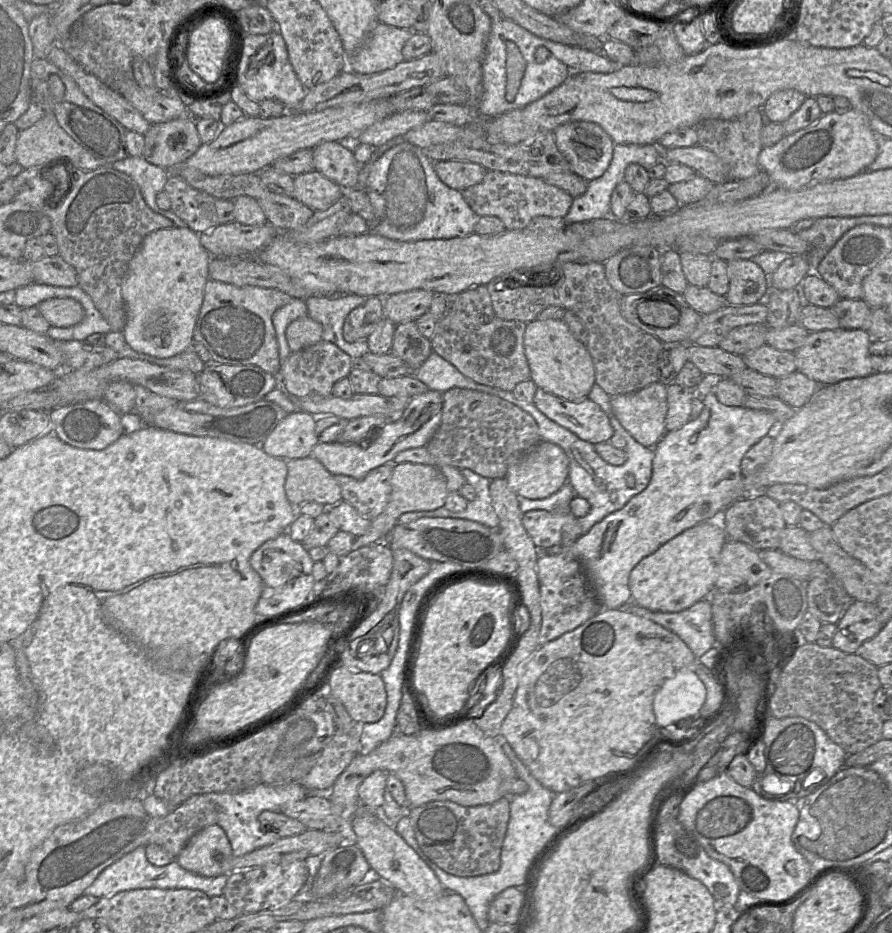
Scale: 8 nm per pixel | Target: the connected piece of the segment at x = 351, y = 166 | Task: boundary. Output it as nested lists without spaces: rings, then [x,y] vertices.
[[[348,141],[323,142],[312,149],[314,170],[343,189],[357,187],[360,164],[355,160]]]

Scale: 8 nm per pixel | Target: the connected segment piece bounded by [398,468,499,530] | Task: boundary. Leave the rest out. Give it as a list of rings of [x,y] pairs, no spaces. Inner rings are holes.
[[[460,469],[466,483],[472,485],[476,491],[476,498],[469,502],[467,508],[461,512],[451,512],[445,507],[440,507],[432,511],[415,511],[403,513],[398,523],[410,523],[423,517],[431,518],[456,518],[478,522],[489,528],[499,530],[499,518],[492,506],[490,495],[490,482],[469,469]]]

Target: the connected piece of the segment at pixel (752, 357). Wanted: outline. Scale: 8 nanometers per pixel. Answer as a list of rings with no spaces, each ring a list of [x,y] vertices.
[[[767,344],[742,356],[747,368],[780,379],[797,371],[793,352],[778,350]]]

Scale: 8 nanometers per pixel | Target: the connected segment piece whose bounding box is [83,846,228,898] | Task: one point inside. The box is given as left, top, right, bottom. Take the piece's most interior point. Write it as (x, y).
(133, 871)

